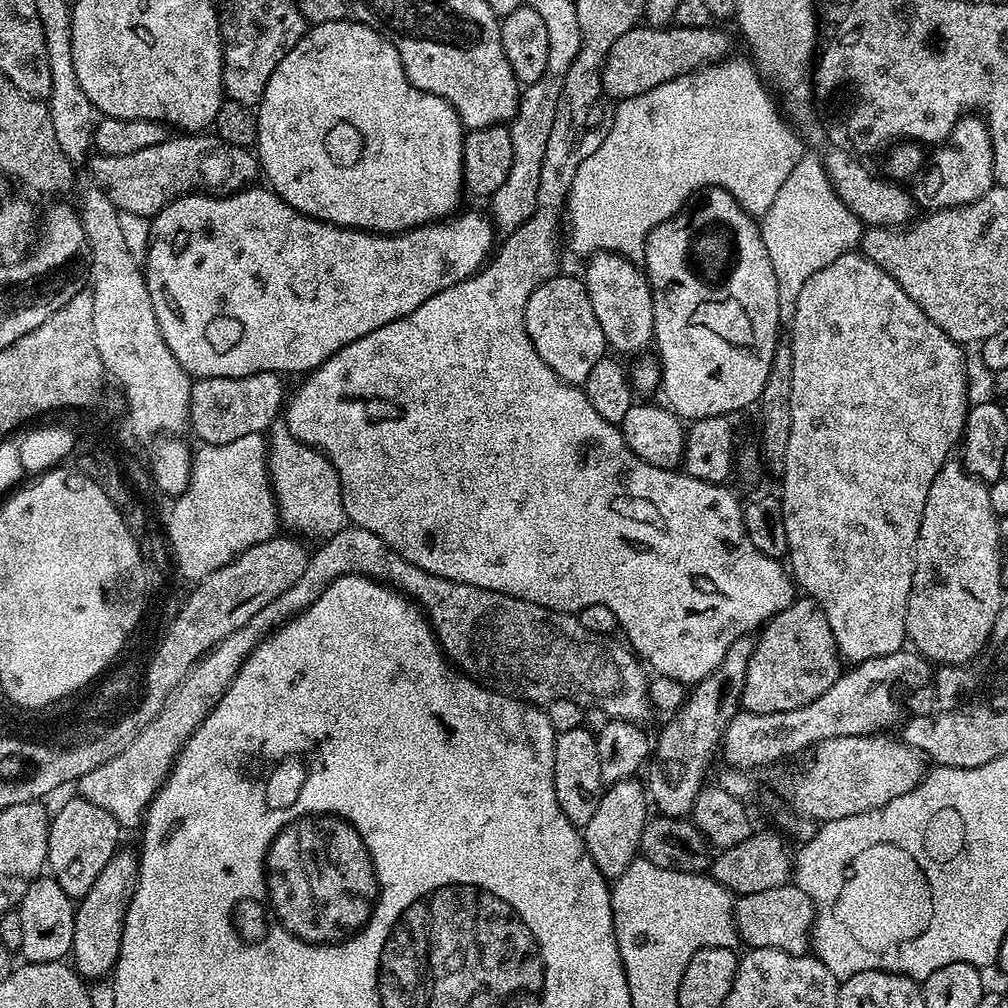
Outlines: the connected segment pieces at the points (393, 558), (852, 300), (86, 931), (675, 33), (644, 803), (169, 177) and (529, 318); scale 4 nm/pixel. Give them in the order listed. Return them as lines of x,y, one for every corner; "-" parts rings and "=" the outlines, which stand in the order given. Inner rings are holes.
345,526
340,532
327,537
324,544
317,552
313,551
308,558
306,570
302,570
302,578
286,590
286,594
278,594
270,606
262,606
246,626
234,630
218,646
214,646
207,652
196,665
190,670
190,674
174,690
174,694
168,698
162,714
134,738
133,744
118,758
110,758
98,770
90,770
78,782
79,799
86,802
94,802
106,814
114,814
121,829
128,830
141,823
144,813
148,811
148,803
156,797
156,791
164,786
168,773
172,771
172,764
184,749
184,743
194,734
194,730
205,720
212,711
212,707
220,701
232,680
238,674
238,670
244,664
244,659
259,646
261,640
269,632
277,629
292,617
298,615
303,608
315,602
318,597
338,578
343,576
369,576
371,580
378,580
382,584
389,585
397,592
408,597
409,600
420,605
428,622
436,633
436,639
440,641
440,649
445,657
465,676
490,688
497,689
507,695
526,700
537,706
547,706
553,700
573,700
585,706
606,710
609,718
617,720
631,720
644,722
650,712
650,676
645,665
638,659
631,647
622,645
612,636
599,636
590,634
586,626
575,615
567,612
555,612
546,606
538,606
534,602
519,600
513,596
507,596
494,590
482,590
478,586
470,586
462,582
454,582
450,578
442,578
438,574
430,574
418,566
414,566
406,558
402,558
378,534
370,530
362,530
355,526
=
856,250
834,258
830,266
822,266
818,274
813,274
807,280
806,286
802,286
802,294
798,294
790,324
790,347
794,358
794,387
790,393
790,446
786,446
782,473
784,489
779,489
778,492
782,518
786,518
786,560
795,583
803,591
805,588
808,591
805,593
825,612
826,622
830,622
830,630
834,634
841,657
853,666
870,658
894,654
905,647
908,635
906,606
910,598
922,510
926,510
926,494
930,494
930,486
938,470
949,463
951,456
948,455
951,454
952,447
961,443
964,423
968,417
970,399
968,400
968,368
964,365
965,349
955,344
938,325
930,322
930,318
913,300
906,298
906,290
902,290
902,286
898,286
898,282
894,282
894,278
890,278
886,270
874,266
874,262
870,262
=
118,850
110,858
110,862
106,862
106,867
102,869
102,874
98,874
94,886
90,886
90,890
79,897
75,905
74,938
70,956
76,971
88,982
103,981
115,969
122,946
126,910
134,898
140,873
139,855
135,851
124,851
=
637,26
631,28
606,54
604,64
600,68
600,81
604,87
605,97
609,101
619,102
626,98
634,98
638,94
646,94
654,86
662,82
670,82
687,72
695,72
706,64
717,63
729,55
728,36
723,27
681,28
665,26
650,28
=
639,779
619,780
607,785
604,797
598,802
598,810
594,810
594,818
583,825
582,835
584,849
588,857
598,866
604,879
614,882
638,858
642,830
650,819
650,797
643,783
-
649,808
649,812
648,812
=
172,134
166,142
158,142
158,146
146,146
146,150
137,150
135,154
93,155
90,160
91,168
90,178
121,212
155,218
171,200
176,200
180,196
189,194
229,196
231,192
241,192
255,181
252,179
260,172
260,162
252,148
230,146
230,142
215,134
=
557,274
544,284
539,284
530,294
530,298
524,307
526,318
526,334
530,334
530,342
534,342
534,350
558,378
562,378
568,384
583,386
590,369
606,354
606,345
602,326
598,326
598,318
594,318
594,306
590,306
590,294
586,290
583,279

